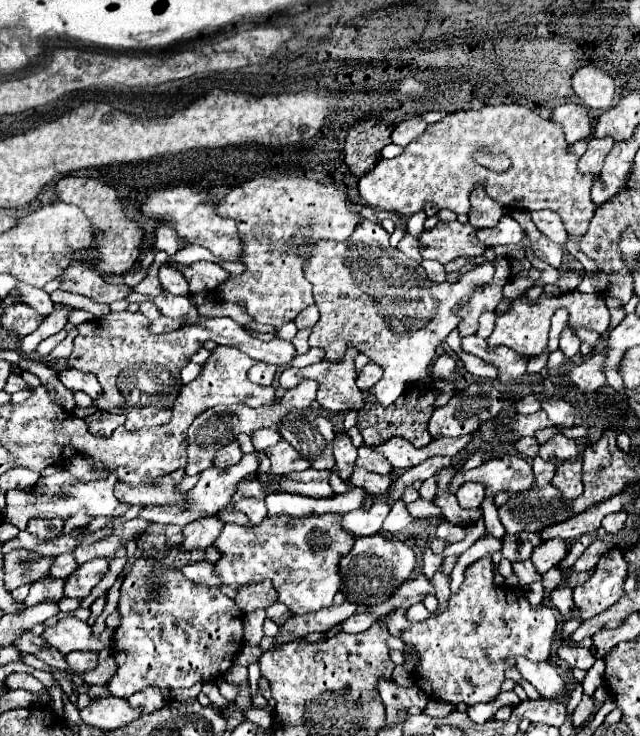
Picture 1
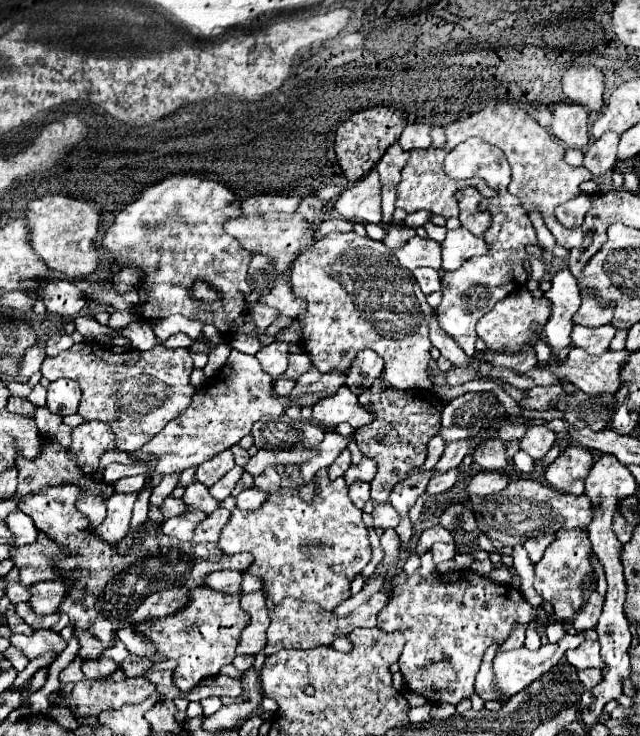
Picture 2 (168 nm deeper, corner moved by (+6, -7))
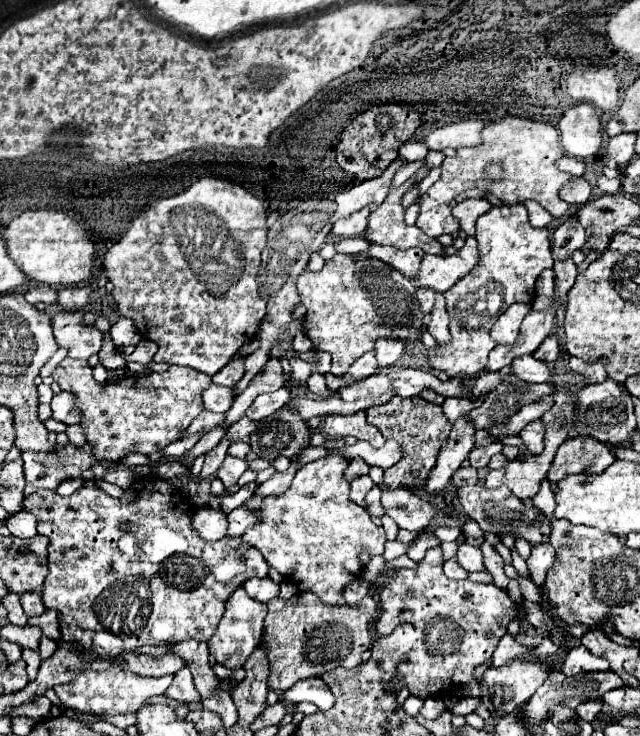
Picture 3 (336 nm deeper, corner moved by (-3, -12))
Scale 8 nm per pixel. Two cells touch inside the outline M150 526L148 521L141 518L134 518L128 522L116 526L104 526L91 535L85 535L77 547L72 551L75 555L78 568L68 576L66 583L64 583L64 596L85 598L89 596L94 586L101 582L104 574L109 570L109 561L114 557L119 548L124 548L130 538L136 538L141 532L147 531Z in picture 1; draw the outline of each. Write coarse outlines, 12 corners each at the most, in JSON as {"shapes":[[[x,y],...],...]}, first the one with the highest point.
{"shapes":[[[134,518],[85,535],[72,551],[78,565],[111,559],[147,531]],[[108,558],[78,565],[64,583],[64,596],[82,599],[107,574]]]}

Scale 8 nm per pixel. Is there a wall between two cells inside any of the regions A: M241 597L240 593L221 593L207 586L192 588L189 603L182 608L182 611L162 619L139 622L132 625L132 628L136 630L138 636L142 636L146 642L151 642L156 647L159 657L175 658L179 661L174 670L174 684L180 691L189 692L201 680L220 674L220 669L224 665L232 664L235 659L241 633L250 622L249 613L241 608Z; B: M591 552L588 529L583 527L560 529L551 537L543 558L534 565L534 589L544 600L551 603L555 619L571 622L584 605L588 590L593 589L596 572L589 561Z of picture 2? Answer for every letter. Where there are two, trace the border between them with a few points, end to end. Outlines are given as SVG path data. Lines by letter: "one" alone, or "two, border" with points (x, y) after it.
A: one
B: one

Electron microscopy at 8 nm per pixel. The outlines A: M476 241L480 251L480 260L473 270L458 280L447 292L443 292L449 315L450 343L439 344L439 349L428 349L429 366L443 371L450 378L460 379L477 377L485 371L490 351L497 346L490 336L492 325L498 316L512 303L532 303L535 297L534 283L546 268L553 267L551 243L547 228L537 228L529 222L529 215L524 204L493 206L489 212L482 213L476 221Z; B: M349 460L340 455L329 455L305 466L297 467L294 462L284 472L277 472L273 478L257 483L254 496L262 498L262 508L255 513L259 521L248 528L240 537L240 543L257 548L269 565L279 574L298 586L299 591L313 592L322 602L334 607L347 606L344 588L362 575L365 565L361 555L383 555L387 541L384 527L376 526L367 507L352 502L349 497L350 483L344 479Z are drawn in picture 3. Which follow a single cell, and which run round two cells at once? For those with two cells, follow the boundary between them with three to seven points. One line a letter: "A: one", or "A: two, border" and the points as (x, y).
A: one
B: two, border (299, 468), (291, 479), (289, 486), (280, 495), (270, 495), (263, 499)

